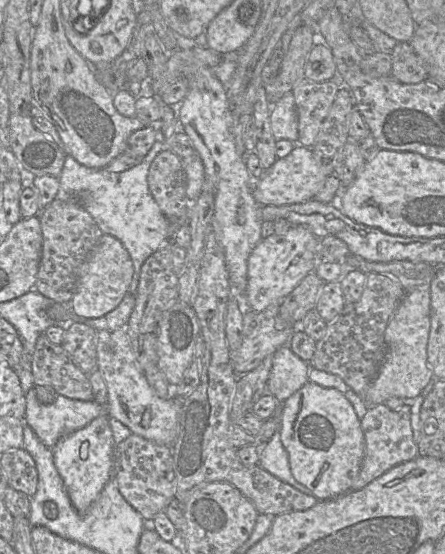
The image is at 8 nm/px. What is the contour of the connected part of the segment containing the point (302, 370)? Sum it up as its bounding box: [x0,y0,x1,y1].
[266,345,310,402]

